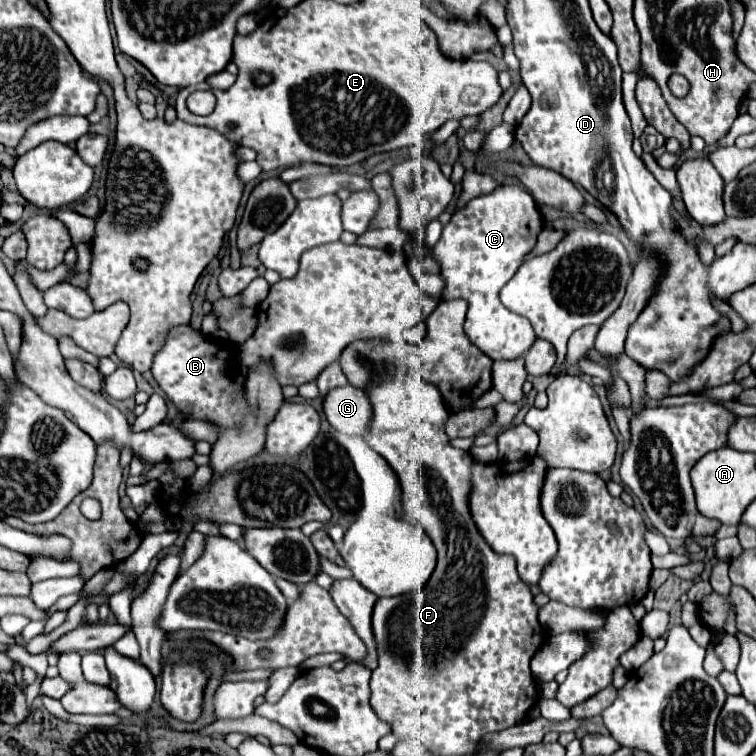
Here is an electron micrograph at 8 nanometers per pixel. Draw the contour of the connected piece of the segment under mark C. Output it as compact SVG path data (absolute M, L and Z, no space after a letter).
M500 185L488 195L470 199L466 207L456 211L444 227L442 239L432 247L434 257L442 265L446 289L444 285L420 285L420 289L438 301L442 299L442 291L444 299L464 297L470 303L464 333L470 343L484 351L492 361L518 359L536 339L528 319L508 311L500 303L498 293L518 271L524 255L528 255L536 245L542 225L542 215L528 191L520 185Z

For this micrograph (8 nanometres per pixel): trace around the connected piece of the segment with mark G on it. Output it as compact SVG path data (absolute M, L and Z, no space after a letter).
M346 385L336 387L324 395L324 415L328 423L348 435L364 435L372 419L372 407L362 389Z

